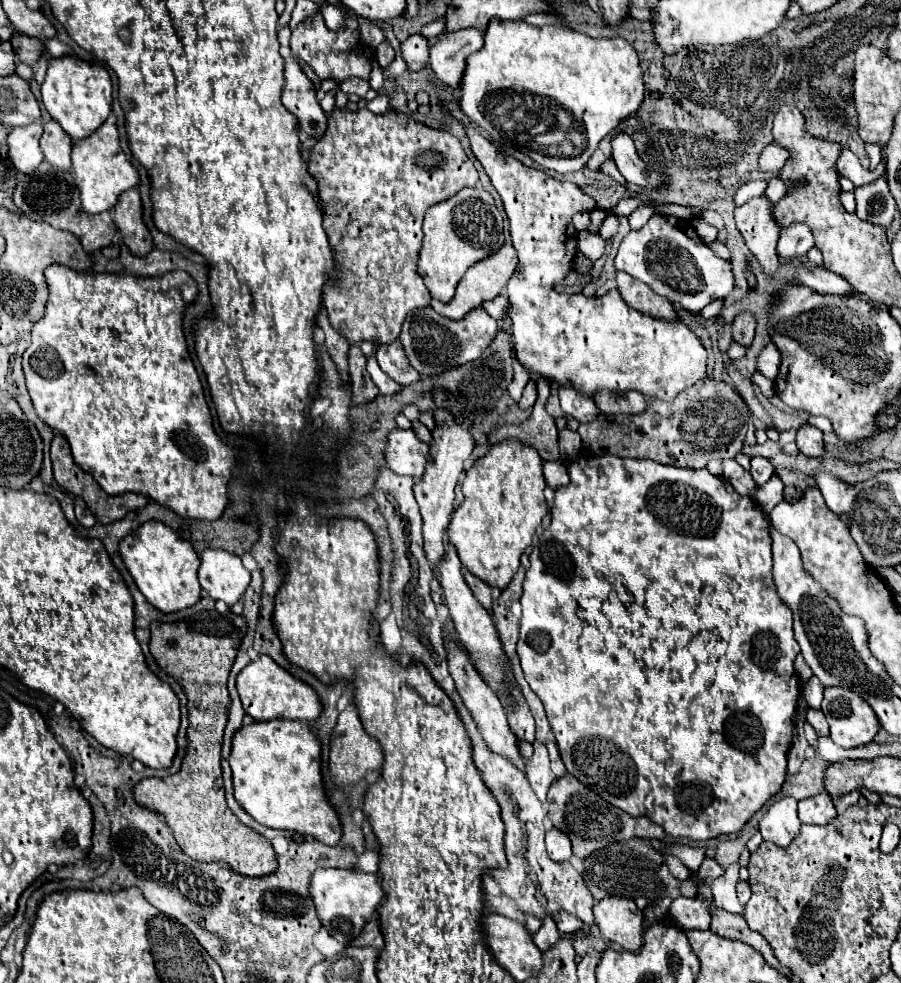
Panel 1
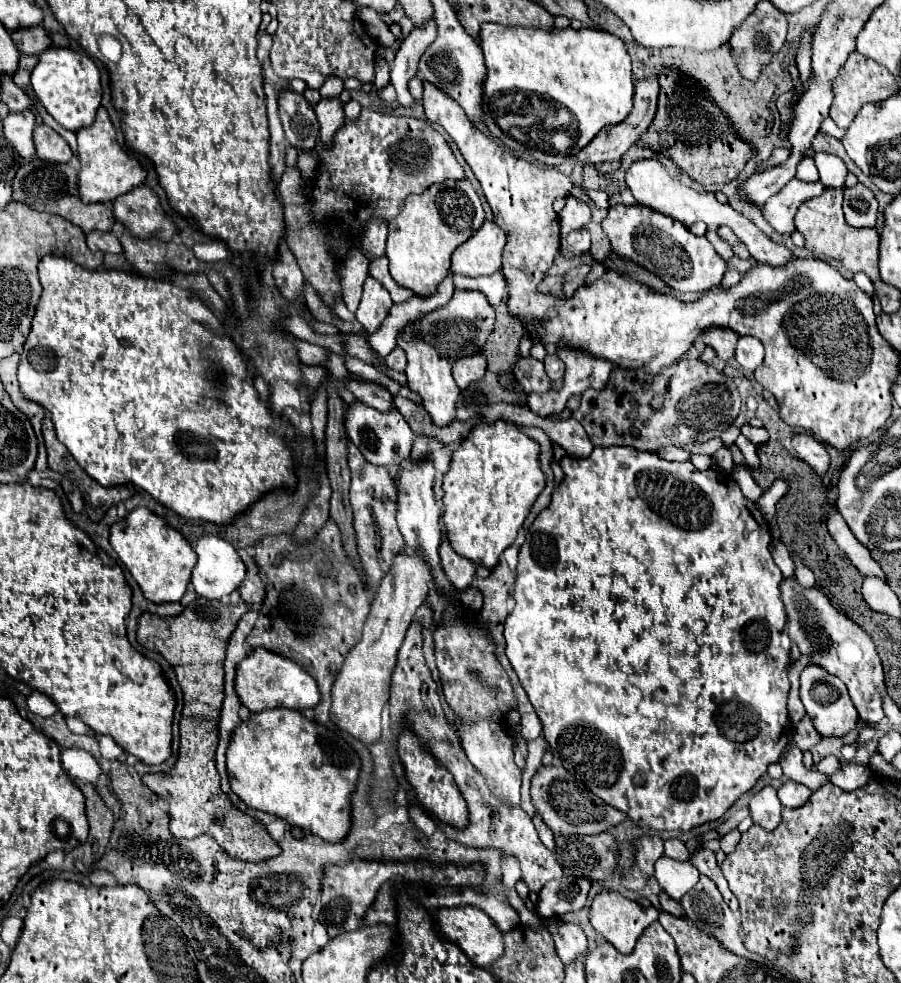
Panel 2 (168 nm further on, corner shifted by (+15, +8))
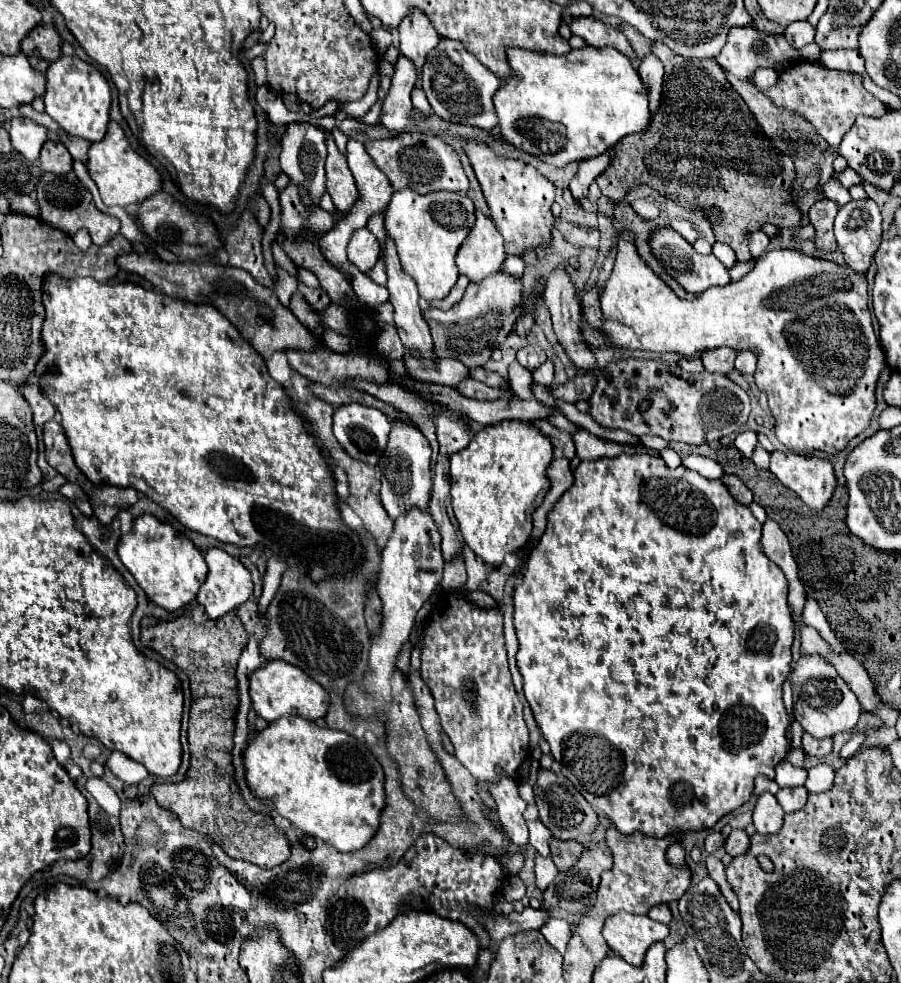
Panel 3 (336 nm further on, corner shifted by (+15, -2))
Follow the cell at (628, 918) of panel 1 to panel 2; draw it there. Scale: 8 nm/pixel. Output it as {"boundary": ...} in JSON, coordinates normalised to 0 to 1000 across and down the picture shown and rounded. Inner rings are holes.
{"boundary":[[[667,907],[658,914],[656,918],[656,924],[654,924],[654,936],[656,936],[656,942],[671,954],[676,956],[689,970],[700,970],[703,964],[705,964],[705,958],[707,954],[711,952],[711,948],[725,940],[727,936],[731,934],[731,926],[720,922],[711,922],[707,920],[705,916],[698,916],[694,911],[689,911],[687,907]]]}

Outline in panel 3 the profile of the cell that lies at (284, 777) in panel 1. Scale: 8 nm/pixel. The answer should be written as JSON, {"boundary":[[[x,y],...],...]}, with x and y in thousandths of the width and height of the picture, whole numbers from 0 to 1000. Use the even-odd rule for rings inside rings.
{"boundary":[[[310,730],[281,749],[272,763],[274,796],[283,810],[347,852],[356,852],[378,867],[401,865],[421,844],[421,830],[427,822],[427,787],[418,771],[390,747],[352,739],[339,730]]]}

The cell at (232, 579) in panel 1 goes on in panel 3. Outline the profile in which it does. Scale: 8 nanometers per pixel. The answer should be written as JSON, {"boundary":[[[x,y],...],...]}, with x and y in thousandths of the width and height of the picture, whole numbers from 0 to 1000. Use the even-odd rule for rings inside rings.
{"boundary":[[[234,557],[228,562],[228,572],[232,576],[232,584],[230,584],[230,590],[223,594],[221,598],[221,604],[219,604],[219,612],[223,616],[228,616],[232,629],[241,631],[245,629],[248,625],[252,625],[254,621],[267,616],[270,612],[274,612],[281,604],[281,592],[279,592],[279,584],[276,580],[265,572],[261,570],[259,566],[254,566],[250,560],[245,557]]]}

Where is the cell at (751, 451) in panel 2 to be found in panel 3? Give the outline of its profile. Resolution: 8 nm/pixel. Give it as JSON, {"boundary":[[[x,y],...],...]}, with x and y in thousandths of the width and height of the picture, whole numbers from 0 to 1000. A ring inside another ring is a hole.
{"boundary":[[[829,437],[829,439],[822,439],[816,444],[816,454],[825,460],[825,464],[834,466],[838,454],[840,454],[840,439],[836,437]]]}

